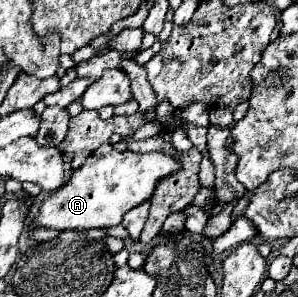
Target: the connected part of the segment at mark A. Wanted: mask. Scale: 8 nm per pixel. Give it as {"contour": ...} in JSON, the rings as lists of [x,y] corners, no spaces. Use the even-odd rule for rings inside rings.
{"contour":[[[111,150],[105,156],[89,156],[85,164],[73,172],[69,182],[57,190],[55,194],[47,196],[39,208],[39,224],[45,228],[109,228],[117,226],[123,214],[141,202],[149,200],[155,192],[159,180],[173,176],[181,170],[177,158],[167,156],[163,152],[117,152]]]}

